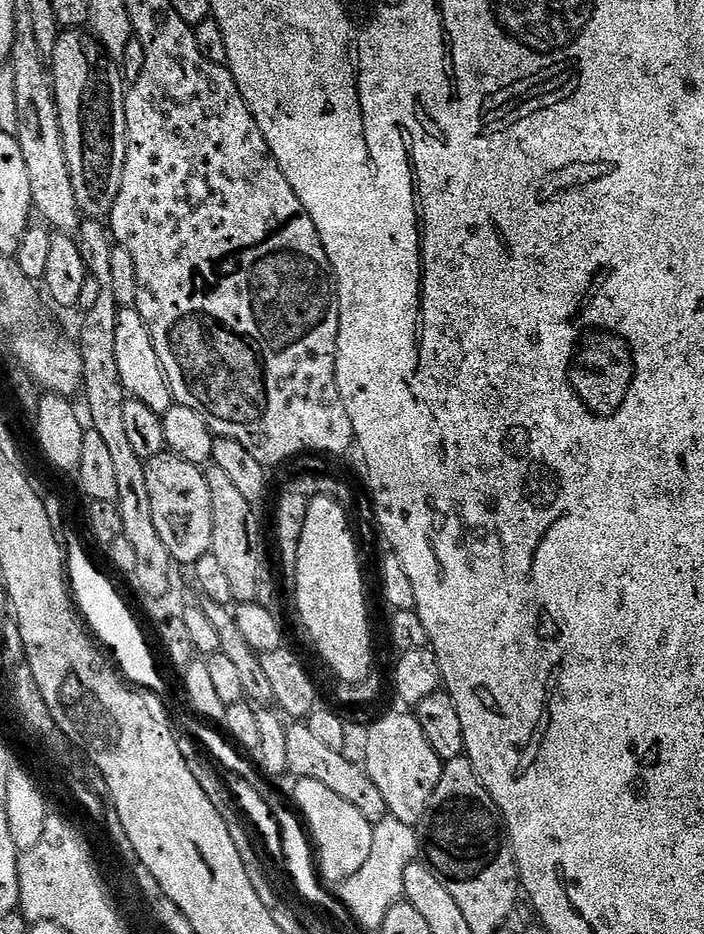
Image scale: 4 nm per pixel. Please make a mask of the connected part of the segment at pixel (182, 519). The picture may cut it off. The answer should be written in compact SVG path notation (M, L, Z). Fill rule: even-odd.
M165 450L144 465L147 489L150 490L151 513L154 527L162 538L162 543L177 565L195 566L198 558L212 551L214 518L212 499L205 469L178 458L173 452Z

